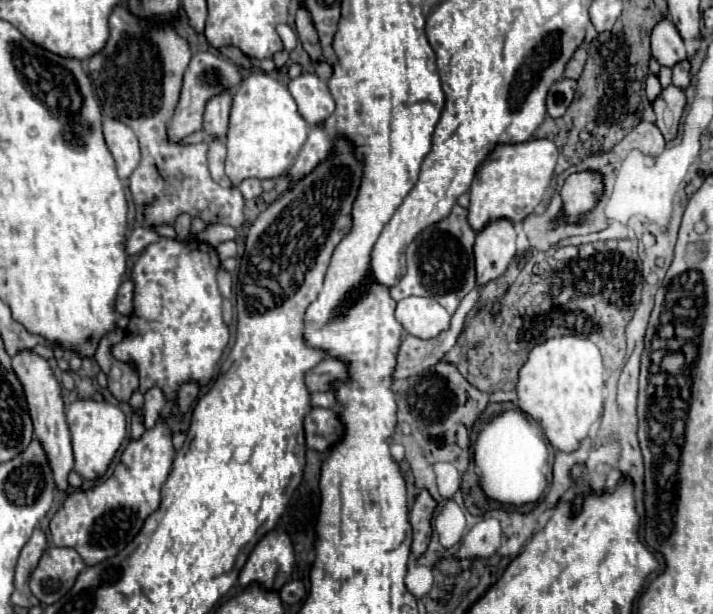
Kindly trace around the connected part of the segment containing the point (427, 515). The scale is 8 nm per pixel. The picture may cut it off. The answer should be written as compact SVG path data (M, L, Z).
M423 490L411 508L409 522L413 526L413 556L419 558L425 554L429 546L429 536L431 536L431 514L435 508L435 500L429 496L427 490Z

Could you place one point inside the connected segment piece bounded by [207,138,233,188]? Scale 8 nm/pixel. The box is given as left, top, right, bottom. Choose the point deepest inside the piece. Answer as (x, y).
(216, 154)

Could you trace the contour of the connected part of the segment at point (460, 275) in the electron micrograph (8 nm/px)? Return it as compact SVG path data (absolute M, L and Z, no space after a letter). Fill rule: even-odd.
M455 206L453 208L453 212L445 218L445 220L441 220L441 222L437 222L437 224L433 224L433 226L429 226L429 228L425 228L409 246L407 246L407 272L405 272L405 276L391 288L391 296L393 296L393 300L401 300L401 298L407 298L407 296L427 296L427 298L435 298L441 306L445 306L445 310L449 312L449 314L453 314L455 310L457 310L457 306L459 306L459 302L475 288L475 262L473 262L473 244L475 244L475 232L469 228L469 224L467 224L467 210L465 208L461 208L461 206Z

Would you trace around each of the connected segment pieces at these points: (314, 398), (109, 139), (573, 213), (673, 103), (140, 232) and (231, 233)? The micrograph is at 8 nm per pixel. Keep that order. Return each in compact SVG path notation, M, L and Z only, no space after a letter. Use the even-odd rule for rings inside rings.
M313 392L311 394L311 406L319 406L319 408L335 408L337 402L335 402L335 396L333 392Z
M115 118L103 120L103 136L105 136L105 142L107 142L113 158L115 158L119 178L129 178L131 172L139 164L137 136L133 134L133 130L127 124L123 124Z
M589 172L571 174L561 190L567 220L577 222L579 218L583 218L597 204L601 192L603 186L599 174L589 174Z
M673 84L663 88L661 94L653 100L653 112L657 116L655 124L667 140L677 136L677 126L679 126L683 108L685 108L685 94L681 88Z
M137 226L137 228L125 238L125 250L127 250L129 256L131 256L131 254L139 254L139 252L143 252L143 250L145 250L151 242L155 242L155 240L159 240L159 234L157 234L155 230Z
M209 224L203 232L197 234L197 240L207 242L211 246L217 246L217 244L221 244L225 240L235 240L235 234L237 232L233 228L229 228L229 226L225 226L225 224Z

